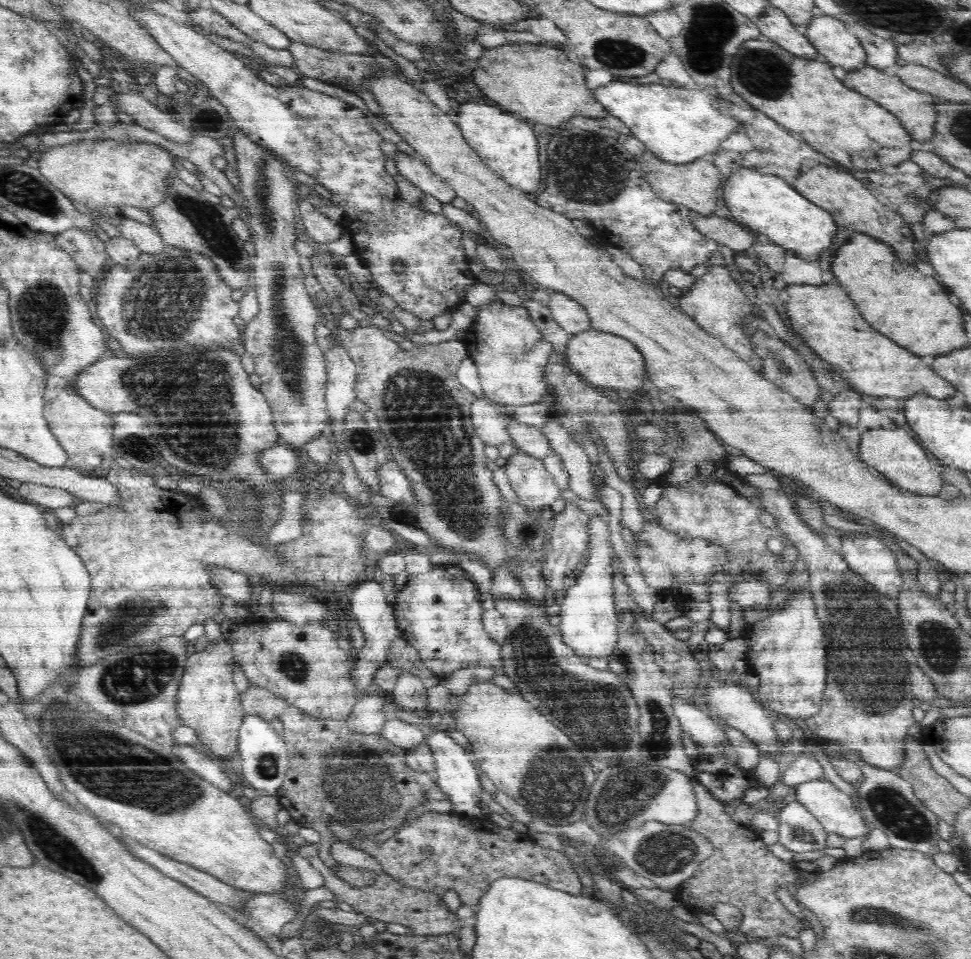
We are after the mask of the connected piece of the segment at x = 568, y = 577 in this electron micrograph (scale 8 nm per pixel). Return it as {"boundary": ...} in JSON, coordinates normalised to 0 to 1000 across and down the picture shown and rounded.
{"boundary":[[[583,522],[580,533],[572,536],[571,543],[566,550],[566,564],[568,564],[568,576],[560,581],[558,599],[561,603],[563,613],[568,617],[584,617],[594,606],[595,588],[599,584],[599,578],[606,571],[606,536],[599,533],[593,525]]]}

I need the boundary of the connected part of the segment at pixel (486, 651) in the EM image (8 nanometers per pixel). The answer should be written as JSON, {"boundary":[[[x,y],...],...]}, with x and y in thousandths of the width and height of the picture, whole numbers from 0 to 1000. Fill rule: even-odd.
{"boundary":[[[469,587],[446,589],[441,596],[421,600],[417,610],[407,621],[403,637],[408,644],[414,665],[428,676],[433,688],[450,706],[465,703],[472,697],[494,693],[502,693],[503,697],[509,697],[513,703],[520,703],[519,699],[516,699],[516,672],[507,667],[497,654],[499,636],[494,631],[493,621],[492,612],[481,601],[481,595]]]}

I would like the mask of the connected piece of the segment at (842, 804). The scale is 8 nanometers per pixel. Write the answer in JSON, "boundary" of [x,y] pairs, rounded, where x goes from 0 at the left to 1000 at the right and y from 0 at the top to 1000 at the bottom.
{"boundary":[[[852,812],[832,813],[819,821],[815,827],[826,842],[832,844],[836,852],[840,852],[844,860],[856,870],[867,872],[869,875],[877,875],[894,872],[896,862],[889,853],[886,845],[882,842],[877,833],[868,825],[865,825],[858,816]]]}

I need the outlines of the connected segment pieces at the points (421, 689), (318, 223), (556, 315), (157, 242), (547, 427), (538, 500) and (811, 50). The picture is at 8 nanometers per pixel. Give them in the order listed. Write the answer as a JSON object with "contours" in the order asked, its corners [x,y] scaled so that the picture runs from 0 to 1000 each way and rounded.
{"contours":[[[[415,700],[404,719],[403,731],[417,740],[436,745],[440,738],[441,717],[426,703]]],[[[308,206],[305,216],[315,233],[313,241],[321,246],[323,251],[330,253],[344,252],[356,242],[350,233],[343,231],[340,227],[335,226],[317,209]]],[[[579,304],[563,310],[567,328],[584,347],[599,347],[611,343],[605,323],[593,313]]],[[[124,222],[119,227],[125,229],[120,237],[125,246],[135,250],[147,265],[165,265],[169,261],[170,252],[160,238],[138,228],[132,228]]],[[[564,438],[556,447],[558,447],[558,452],[562,454],[564,460],[566,460],[568,471],[575,472],[577,481],[581,483],[583,495],[585,495],[586,501],[586,510],[595,518],[601,519],[601,521],[616,521],[616,511],[613,511],[612,506],[610,506],[610,486],[601,468],[597,467],[597,464],[589,459],[589,456],[573,438]]],[[[533,471],[522,478],[518,490],[535,519],[533,523],[549,535],[559,529],[566,530],[572,521],[578,519],[577,510],[562,491],[558,479]]],[[[802,8],[789,9],[783,17],[772,19],[786,35],[787,42],[793,42],[823,59],[844,62],[838,46],[831,41],[829,28],[816,25],[811,14]]]]}

